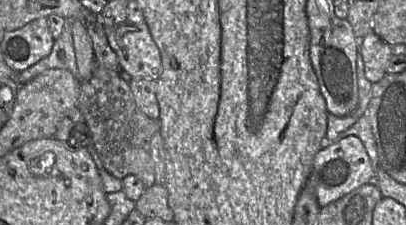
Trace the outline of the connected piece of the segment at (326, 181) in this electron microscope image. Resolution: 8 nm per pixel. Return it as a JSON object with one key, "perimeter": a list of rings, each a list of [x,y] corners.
{"perimeter":[[[347,136],[326,143],[315,155],[312,172],[307,184],[314,186],[318,203],[321,208],[347,195],[356,188],[374,182],[376,172],[372,168],[370,158],[362,141],[357,136]]]}

